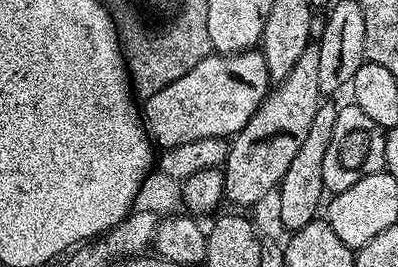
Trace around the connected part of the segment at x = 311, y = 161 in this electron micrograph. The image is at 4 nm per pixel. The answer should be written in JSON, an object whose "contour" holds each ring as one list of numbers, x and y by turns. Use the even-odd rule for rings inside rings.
{"contour":[[322,103,318,107,315,119,311,122,311,131,307,131,307,139,303,139,303,147,299,147,295,159,291,159,291,167,287,167,287,175,283,175,276,197,278,196,277,209,281,212,281,221,286,225,286,230,302,229,318,216,317,208,320,205,322,208,323,198,327,193,323,183,323,158,327,155,327,147,331,143,337,111,336,104]]}

